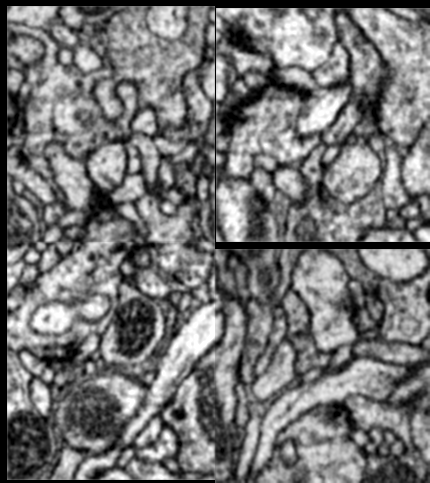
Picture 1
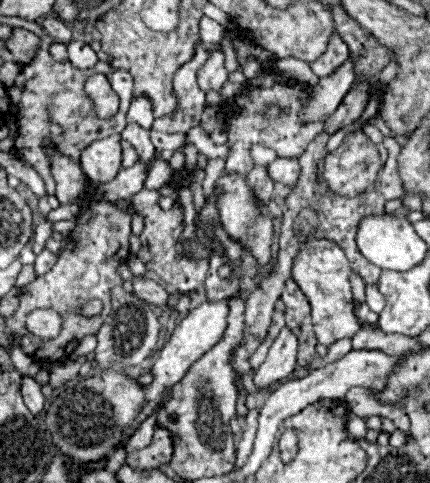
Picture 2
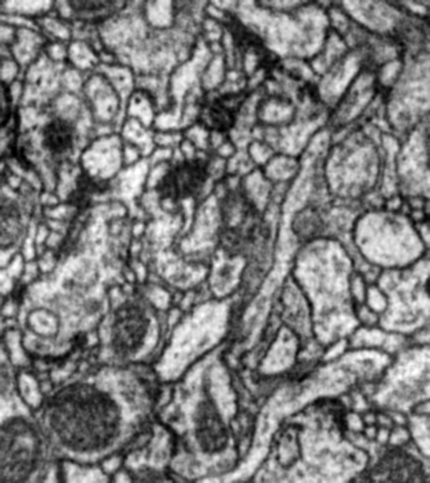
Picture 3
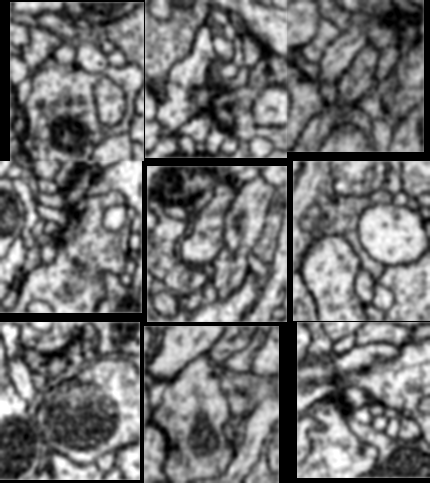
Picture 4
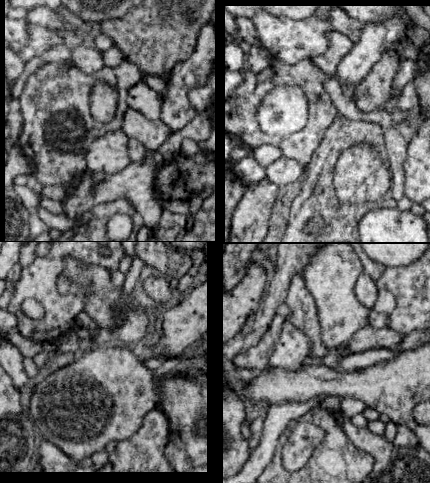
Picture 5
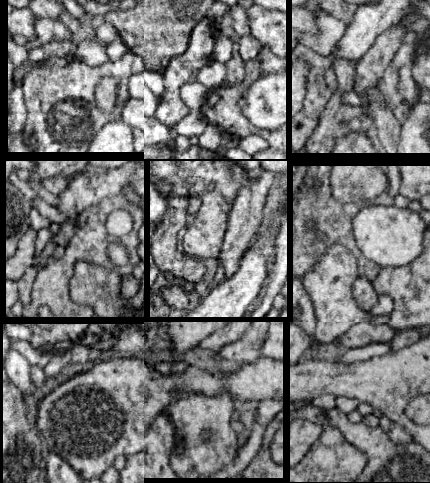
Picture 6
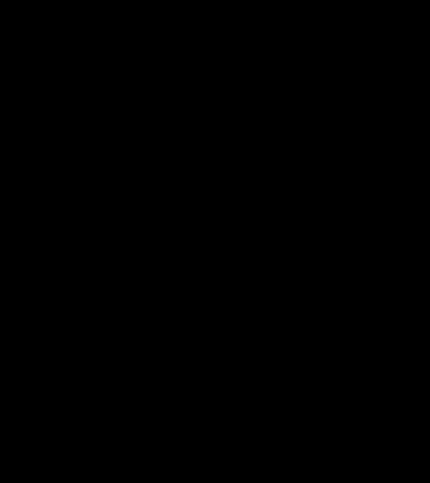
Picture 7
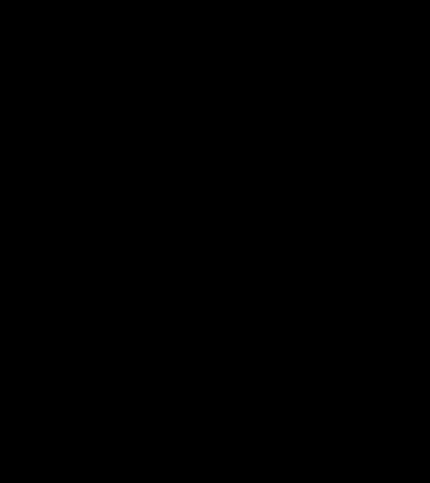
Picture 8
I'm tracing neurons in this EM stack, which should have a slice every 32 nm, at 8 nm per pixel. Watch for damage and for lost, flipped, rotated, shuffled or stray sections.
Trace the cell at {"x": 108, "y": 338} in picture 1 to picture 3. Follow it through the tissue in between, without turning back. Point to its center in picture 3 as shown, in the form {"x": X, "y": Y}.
{"x": 131, "y": 332}

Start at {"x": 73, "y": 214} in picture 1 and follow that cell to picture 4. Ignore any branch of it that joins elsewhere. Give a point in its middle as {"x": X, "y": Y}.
{"x": 52, "y": 202}

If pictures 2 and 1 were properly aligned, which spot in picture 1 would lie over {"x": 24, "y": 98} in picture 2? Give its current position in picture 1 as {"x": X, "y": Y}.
{"x": 30, "y": 103}

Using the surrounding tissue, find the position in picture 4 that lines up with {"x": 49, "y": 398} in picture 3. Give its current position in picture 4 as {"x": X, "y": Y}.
{"x": 45, "y": 395}

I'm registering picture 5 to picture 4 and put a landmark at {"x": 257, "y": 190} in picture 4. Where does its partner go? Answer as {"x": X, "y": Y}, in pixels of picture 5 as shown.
{"x": 263, "y": 190}

